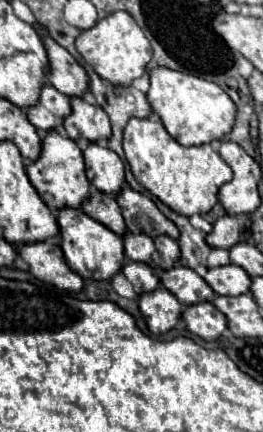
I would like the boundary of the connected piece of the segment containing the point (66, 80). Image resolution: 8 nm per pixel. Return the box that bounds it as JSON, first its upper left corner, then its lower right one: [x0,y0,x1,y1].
[42,34,90,98]

